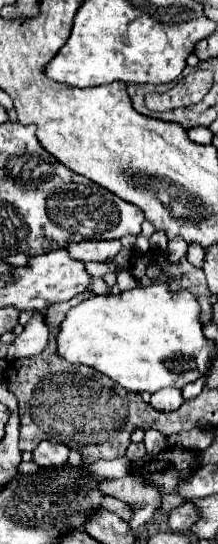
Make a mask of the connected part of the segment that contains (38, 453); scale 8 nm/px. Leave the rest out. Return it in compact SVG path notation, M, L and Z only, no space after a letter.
M41 441L33 451L33 461L37 465L63 465L67 463L67 455L69 455L67 445Z

